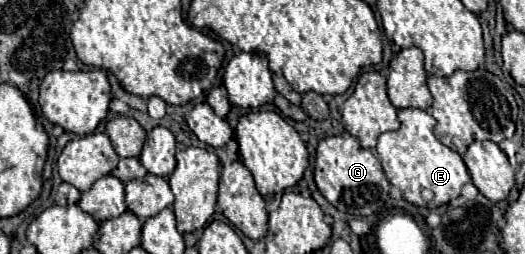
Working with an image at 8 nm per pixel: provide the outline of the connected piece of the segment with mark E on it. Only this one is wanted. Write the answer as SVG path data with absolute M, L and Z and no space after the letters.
M405 108L399 110L399 122L401 128L395 132L381 134L375 148L387 180L403 192L403 198L407 202L415 206L437 208L441 204L455 200L461 194L463 184L467 184L471 176L463 158L435 138L435 118L425 110Z

